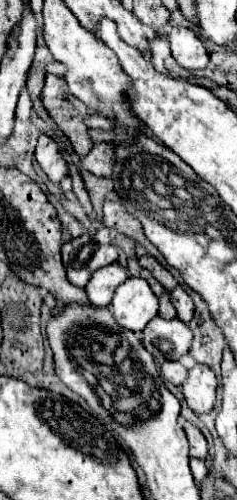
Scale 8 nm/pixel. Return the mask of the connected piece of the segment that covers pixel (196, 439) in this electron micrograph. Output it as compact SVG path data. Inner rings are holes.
M185 423L183 427L185 427L187 439L189 439L189 445L191 445L191 449L189 449L191 457L207 459L207 455L209 455L209 453L207 453L207 441L205 441L203 433L201 433L193 423Z

